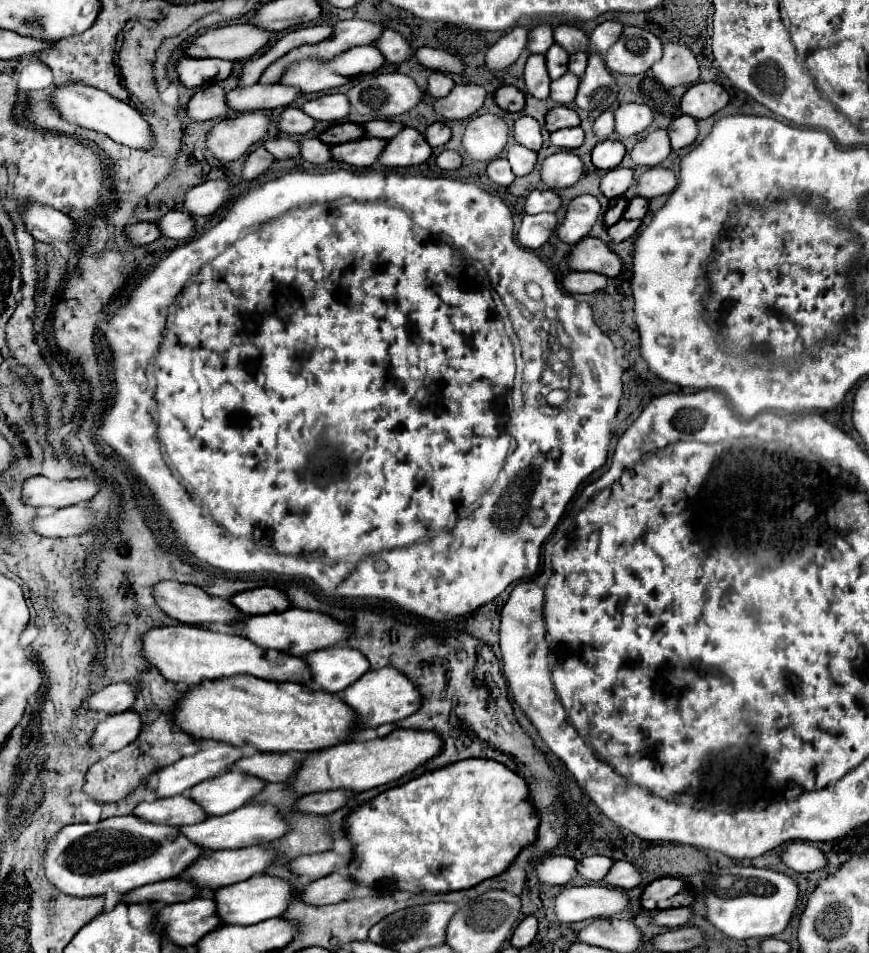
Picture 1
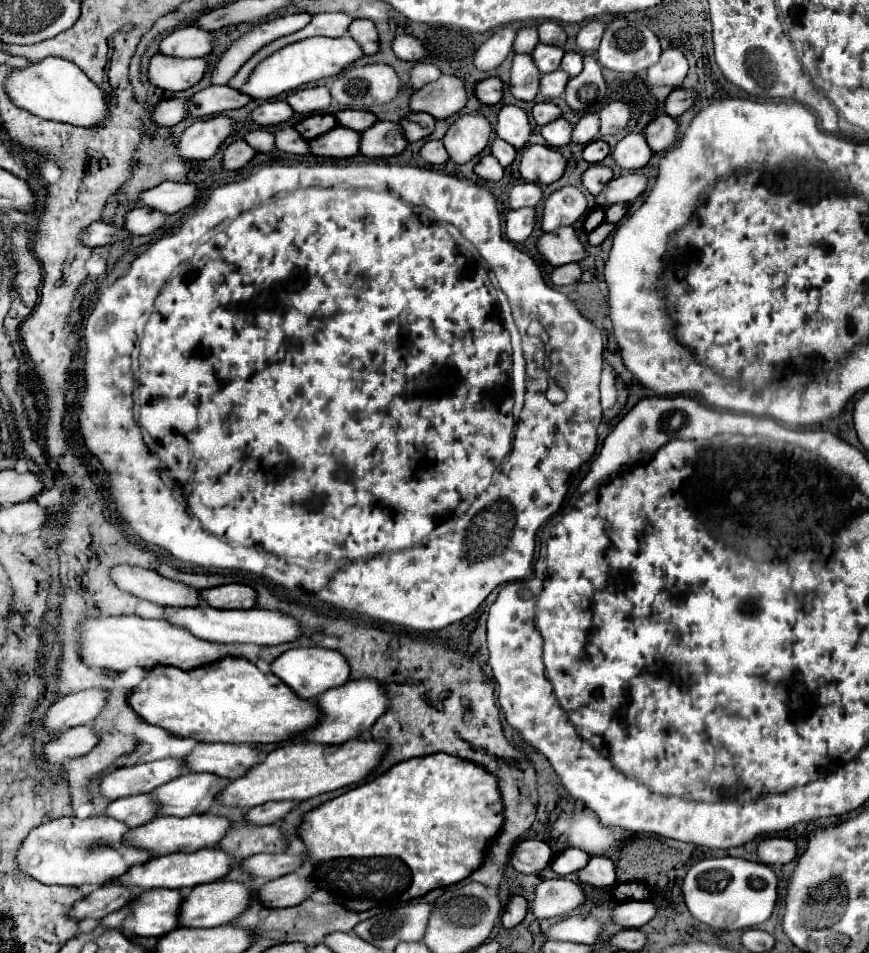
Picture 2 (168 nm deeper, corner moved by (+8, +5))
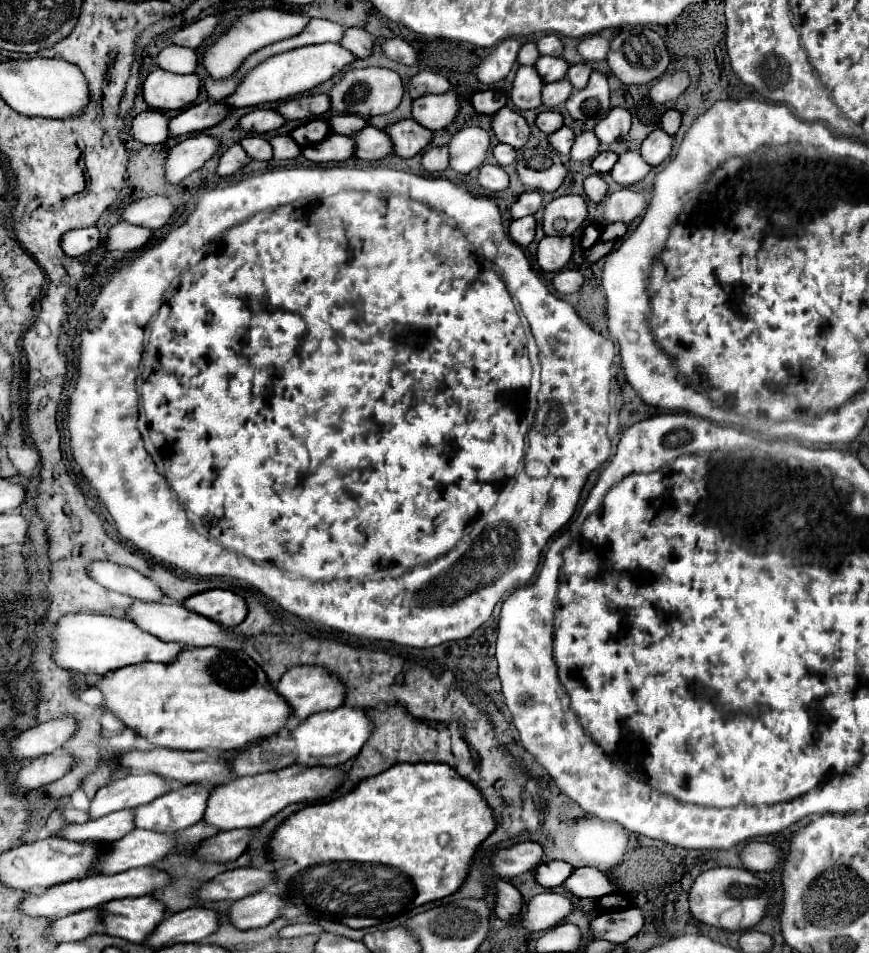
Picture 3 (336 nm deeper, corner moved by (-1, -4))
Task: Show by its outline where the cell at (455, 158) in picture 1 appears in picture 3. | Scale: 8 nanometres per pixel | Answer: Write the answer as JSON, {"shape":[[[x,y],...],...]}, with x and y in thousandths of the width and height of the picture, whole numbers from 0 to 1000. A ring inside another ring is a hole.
{"shape":[[[499,154],[486,163],[486,175],[490,179],[511,179],[516,175],[516,154]]]}

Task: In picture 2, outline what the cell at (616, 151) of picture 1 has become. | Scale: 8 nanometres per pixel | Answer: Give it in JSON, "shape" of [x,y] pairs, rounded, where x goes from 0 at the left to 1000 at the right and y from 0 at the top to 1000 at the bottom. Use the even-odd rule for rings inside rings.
{"shape":[[[682,147],[682,149],[678,149],[678,151],[673,153],[671,166],[673,166],[678,172],[687,172],[687,170],[692,170],[701,159],[703,159],[703,155],[701,155],[699,149],[694,149],[694,147]]]}

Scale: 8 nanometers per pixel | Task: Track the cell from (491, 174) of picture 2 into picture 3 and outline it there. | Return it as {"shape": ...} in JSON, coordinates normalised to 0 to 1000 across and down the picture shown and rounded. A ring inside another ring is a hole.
{"shape":[[[555,173],[550,192],[562,200],[580,200],[585,196],[585,184],[575,173]]]}

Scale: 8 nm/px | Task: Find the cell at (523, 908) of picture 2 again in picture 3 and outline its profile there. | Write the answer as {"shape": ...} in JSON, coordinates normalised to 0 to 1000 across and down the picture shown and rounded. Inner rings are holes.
{"shape":[[[568,922],[568,933],[571,933],[568,960],[578,966],[585,966],[589,960],[594,960],[594,956],[598,956],[598,952],[603,950],[603,943],[594,931],[589,931],[585,924],[578,924],[578,922]]]}

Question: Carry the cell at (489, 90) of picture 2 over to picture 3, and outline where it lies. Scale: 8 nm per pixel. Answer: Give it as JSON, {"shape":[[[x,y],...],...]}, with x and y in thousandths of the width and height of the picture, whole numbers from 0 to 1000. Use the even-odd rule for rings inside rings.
{"shape":[[[562,93],[562,95],[550,95],[541,102],[541,108],[543,112],[550,116],[550,119],[557,119],[557,121],[568,121],[575,112],[582,110],[582,98],[580,95],[573,95],[573,93]]]}

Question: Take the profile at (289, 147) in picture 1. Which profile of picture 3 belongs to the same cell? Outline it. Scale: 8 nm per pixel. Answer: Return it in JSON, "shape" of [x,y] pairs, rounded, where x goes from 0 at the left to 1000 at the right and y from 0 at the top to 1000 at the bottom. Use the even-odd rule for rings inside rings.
{"shape":[[[292,142],[292,144],[281,144],[276,146],[276,152],[281,158],[285,158],[285,163],[290,167],[297,167],[297,169],[308,169],[313,167],[313,154],[306,146]]]}

